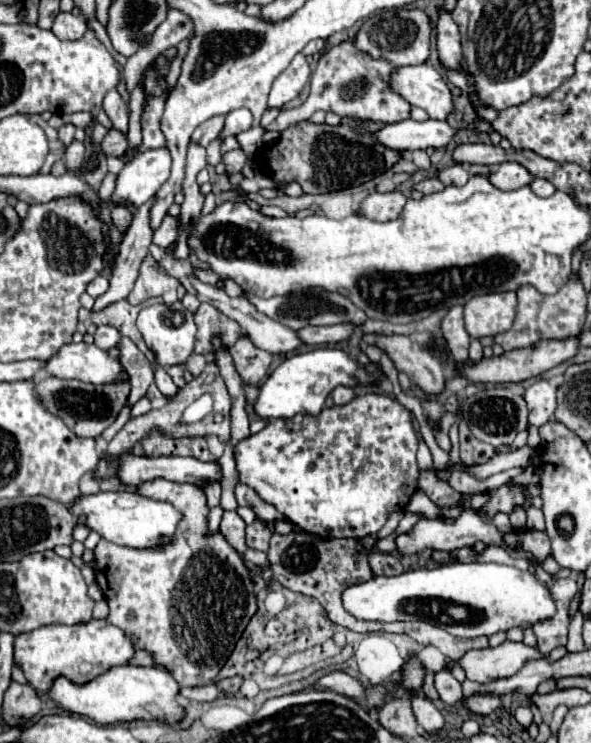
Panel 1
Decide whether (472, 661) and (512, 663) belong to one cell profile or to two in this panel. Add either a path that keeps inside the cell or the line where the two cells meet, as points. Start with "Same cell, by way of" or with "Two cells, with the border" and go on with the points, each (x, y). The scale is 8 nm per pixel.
Same cell, by way of (492, 668)

